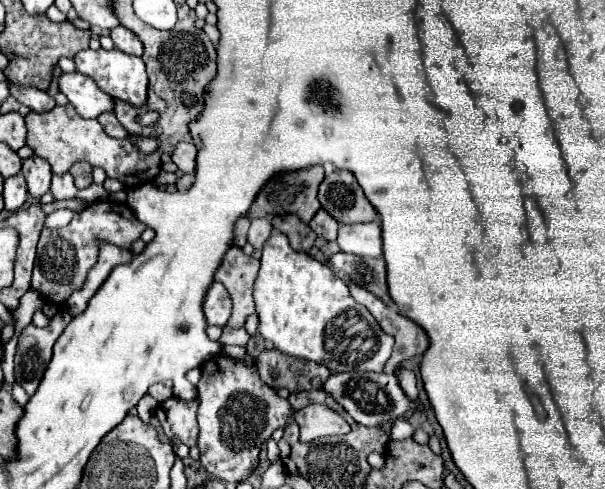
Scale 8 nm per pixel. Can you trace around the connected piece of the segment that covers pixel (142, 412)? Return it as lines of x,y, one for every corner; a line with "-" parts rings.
150,394
142,396
142,400
140,400
140,402
138,402
138,406
136,406
136,410
138,410
138,416
140,416
144,422
148,422
156,406
158,406
158,402
156,402
156,400
154,400

